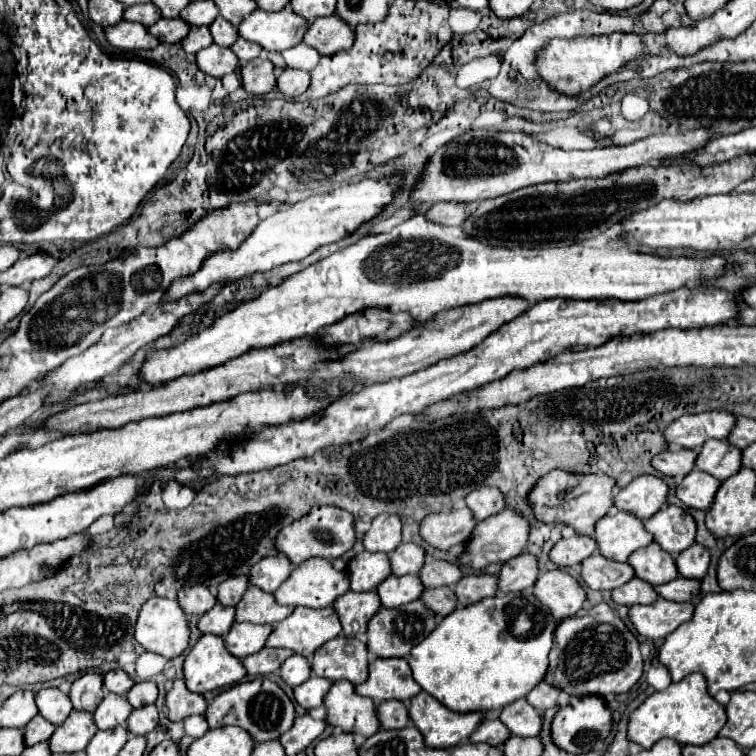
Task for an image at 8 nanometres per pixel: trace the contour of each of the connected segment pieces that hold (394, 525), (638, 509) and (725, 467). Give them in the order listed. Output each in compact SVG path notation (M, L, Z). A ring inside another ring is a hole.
M378 515L372 527L364 535L364 547L368 551L392 553L402 543L402 521L396 515Z
M640 475L614 497L614 507L646 521L666 503L668 491L670 487L662 477Z
M708 439L698 453L696 467L714 475L720 481L732 477L732 473L740 471L740 449L728 445L726 439Z

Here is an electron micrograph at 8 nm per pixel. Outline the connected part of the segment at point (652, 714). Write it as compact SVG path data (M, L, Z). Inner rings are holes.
M692 673L690 677L684 677L680 683L672 683L668 685L668 689L652 693L630 715L628 737L630 741L640 743L644 749L650 749L664 737L676 739L682 745L706 745L720 733L726 721L726 707L708 693L708 683L704 681L704 677L700 677L700 673Z

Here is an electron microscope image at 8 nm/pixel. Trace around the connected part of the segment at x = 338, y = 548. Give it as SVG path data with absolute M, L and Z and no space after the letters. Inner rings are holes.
M312 507L304 517L286 525L276 537L278 551L286 555L292 561L292 565L298 565L310 557L338 559L346 551L350 551L354 543L356 543L356 529L352 513L340 507Z

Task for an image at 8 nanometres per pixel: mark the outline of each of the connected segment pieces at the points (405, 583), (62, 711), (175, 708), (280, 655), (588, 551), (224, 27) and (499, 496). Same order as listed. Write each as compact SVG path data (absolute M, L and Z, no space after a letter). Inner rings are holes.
M404 575L404 577L388 577L378 585L378 595L382 601L382 607L396 609L400 605L406 605L410 601L416 601L424 593L424 585L420 585L420 577Z
M58 687L40 689L36 693L36 705L40 709L40 715L54 725L60 725L72 711L72 701L68 701L68 695Z
M174 679L174 687L166 695L166 707L170 721L182 721L194 713L204 713L208 705L204 695L188 691L182 679Z
M264 647L258 653L244 657L242 663L250 675L268 675L268 673L278 671L282 661L290 655L292 653L288 653L288 649L266 649Z
M572 535L568 539L560 539L550 557L560 567L574 567L580 565L584 559L588 559L596 551L596 539L584 537L584 535Z
M216 17L216 21L210 25L210 31L212 31L214 43L220 45L220 47L232 47L236 43L236 39L238 39L236 27L228 25L222 17Z
M492 487L474 489L472 493L468 493L466 503L478 521L492 517L506 507L504 493L500 493L500 489L492 489Z

